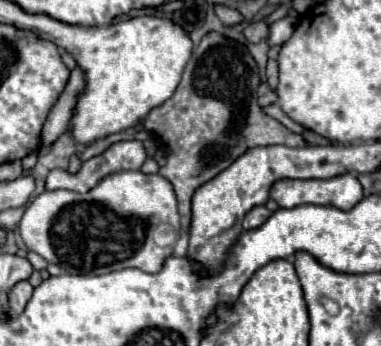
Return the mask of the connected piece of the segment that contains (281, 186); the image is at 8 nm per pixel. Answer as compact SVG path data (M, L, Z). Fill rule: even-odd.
M350 173L332 179L282 179L272 185L270 197L284 209L298 205L330 205L342 211L352 209L362 201L362 185Z

